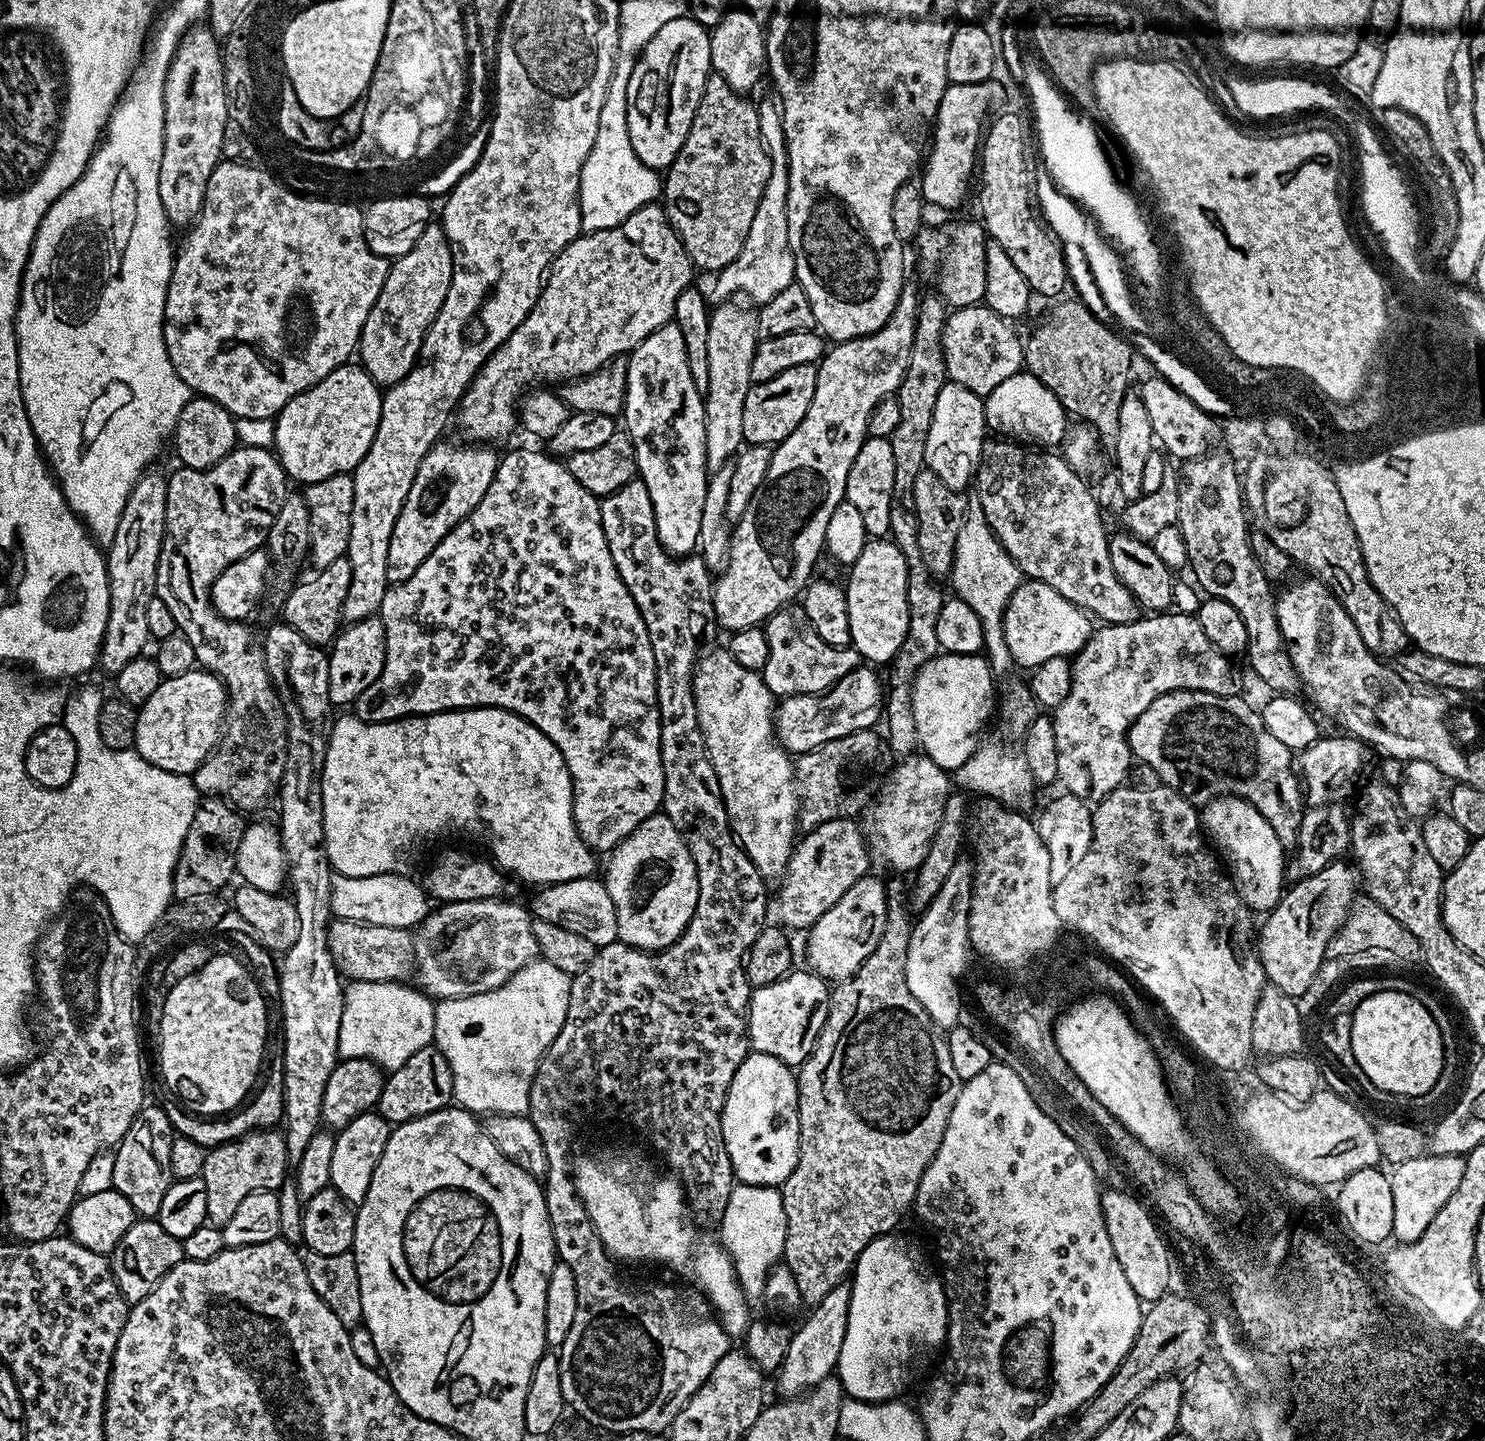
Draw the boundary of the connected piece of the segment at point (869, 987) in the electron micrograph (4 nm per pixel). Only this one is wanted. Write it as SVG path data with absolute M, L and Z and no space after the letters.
M888 880L886 884L888 893L888 914L886 916L886 930L874 948L874 954L858 966L858 970L850 978L839 981L831 989L828 998L828 1024L844 1024L844 1033L836 1040L832 1048L832 1057L828 1060L827 1039L821 1038L816 1042L816 1048L808 1055L807 1060L798 1068L798 1083L800 1097L798 1098L798 1126L800 1127L800 1145L798 1146L798 1162L780 1188L782 1206L786 1210L786 1242L782 1264L789 1268L790 1274L798 1284L801 1298L805 1305L811 1306L820 1303L834 1286L845 1283L856 1266L856 1260L866 1250L866 1246L879 1236L887 1236L897 1231L896 1223L900 1216L909 1215L916 1199L916 1191L922 1182L922 1174L930 1166L934 1154L938 1154L938 1146L942 1146L942 1134L946 1134L946 1126L950 1122L950 1114L954 1110L954 1102L958 1098L962 1081L954 1070L954 1062L950 1058L950 1046L943 1035L937 1034L925 1021L928 1020L926 1010L922 1010L922 1002L910 994L910 986L906 986L906 950L910 950L910 934L914 923L914 916L908 913L908 900L910 904L910 888L900 880Z

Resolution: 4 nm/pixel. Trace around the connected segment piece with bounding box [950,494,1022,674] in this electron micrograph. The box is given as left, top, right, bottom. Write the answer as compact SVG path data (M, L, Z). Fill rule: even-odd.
M972 494L968 496L968 511L964 513L964 525L958 534L956 543L956 563L950 573L950 581L955 599L966 602L980 623L984 635L983 651L996 674L1008 672L1014 668L1010 650L1004 637L1004 611L1010 602L1010 594L1022 582L1020 567L1006 554L1006 550L996 541L996 535L984 520L984 511L980 499Z

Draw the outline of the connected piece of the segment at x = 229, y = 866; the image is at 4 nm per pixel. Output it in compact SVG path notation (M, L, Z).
M204 798L199 801L194 822L184 839L182 863L177 865L173 881L176 900L219 893L231 876L237 875L236 851L244 837L246 820L227 800Z

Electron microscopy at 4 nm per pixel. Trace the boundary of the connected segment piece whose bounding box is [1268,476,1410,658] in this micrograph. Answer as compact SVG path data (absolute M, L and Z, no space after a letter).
M1316 476L1316 490L1312 514L1306 526L1300 530L1280 530L1274 528L1268 536L1274 536L1280 544L1284 544L1284 552L1292 559L1293 565L1305 568L1317 580L1330 581L1331 587L1340 597L1342 606L1350 618L1354 618L1354 626L1362 634L1362 642L1372 651L1372 655L1381 658L1392 658L1397 654L1409 651L1410 641L1406 630L1398 622L1394 610L1378 594L1378 590L1368 580L1368 571L1356 531L1352 525L1350 514L1346 514L1346 502L1342 502L1342 494L1336 484L1328 484L1324 478Z

